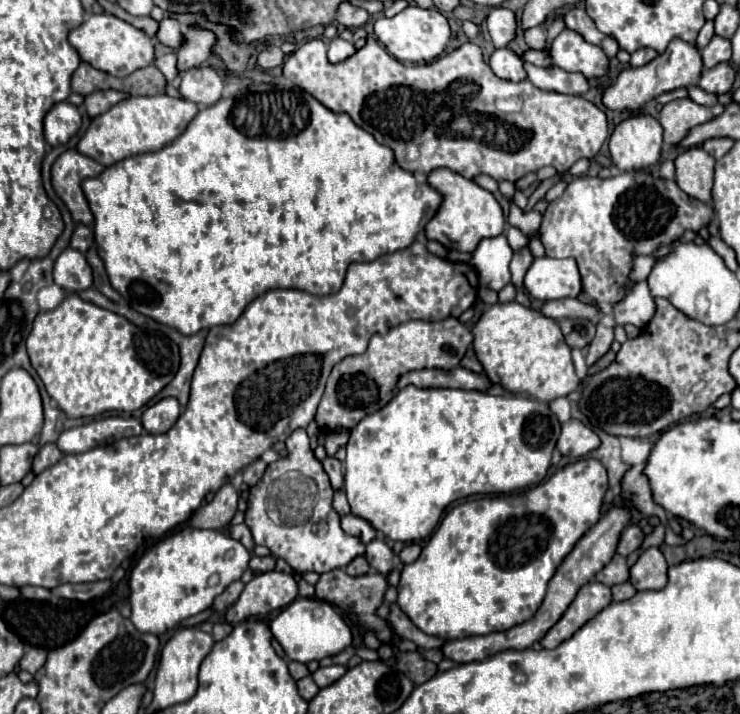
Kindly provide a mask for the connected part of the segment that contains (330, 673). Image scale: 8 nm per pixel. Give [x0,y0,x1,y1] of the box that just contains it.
[311,665,345,687]

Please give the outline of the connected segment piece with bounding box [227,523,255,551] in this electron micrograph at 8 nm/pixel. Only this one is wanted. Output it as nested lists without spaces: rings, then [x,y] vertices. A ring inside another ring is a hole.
[[[229,525],[227,527],[227,533],[233,537],[233,539],[237,539],[237,541],[241,541],[249,551],[253,551],[253,547],[255,547],[255,543],[253,543],[253,539],[251,539],[251,531],[249,531],[249,527],[247,525]]]

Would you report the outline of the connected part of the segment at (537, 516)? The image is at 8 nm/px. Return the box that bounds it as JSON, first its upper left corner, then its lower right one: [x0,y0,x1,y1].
[397,459,607,639]

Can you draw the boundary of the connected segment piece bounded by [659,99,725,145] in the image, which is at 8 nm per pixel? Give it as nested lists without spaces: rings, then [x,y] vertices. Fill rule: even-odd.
[[[675,99],[663,105],[659,113],[659,123],[663,127],[663,141],[669,145],[679,145],[691,127],[707,123],[709,119],[723,113],[723,105],[703,107],[693,103],[691,99]]]

